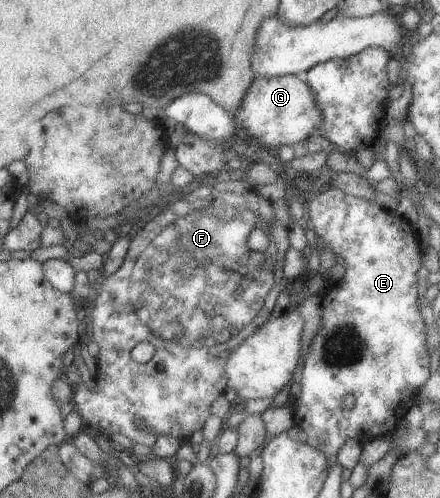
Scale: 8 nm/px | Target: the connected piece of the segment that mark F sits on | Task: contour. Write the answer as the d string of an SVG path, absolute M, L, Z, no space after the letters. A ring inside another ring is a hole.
M213 183L196 185L190 191L185 191L180 200L169 203L153 219L150 219L137 231L133 231L129 239L122 265L110 275L104 278L100 288L89 299L87 314L92 324L92 339L99 347L98 356L95 360L94 381L96 387L89 391L82 383L74 386L73 401L74 410L82 417L82 422L91 431L102 432L106 436L113 433L125 435L132 444L140 443L146 447L152 447L156 435L172 436L184 443L188 443L191 433L198 431L208 415L210 415L210 404L220 395L228 383L225 374L225 363L230 352L249 335L254 333L257 327L268 321L274 301L280 291L284 291L285 282L283 277L283 258L288 248L287 228L274 218L274 209L271 201L261 196L255 189L239 194L237 192L222 192L216 190ZM138 342L148 342L154 347L154 355L146 363L138 363L131 356L131 349ZM162 363L162 371L156 371L156 365ZM136 419L144 422L144 427L138 427L134 422Z

